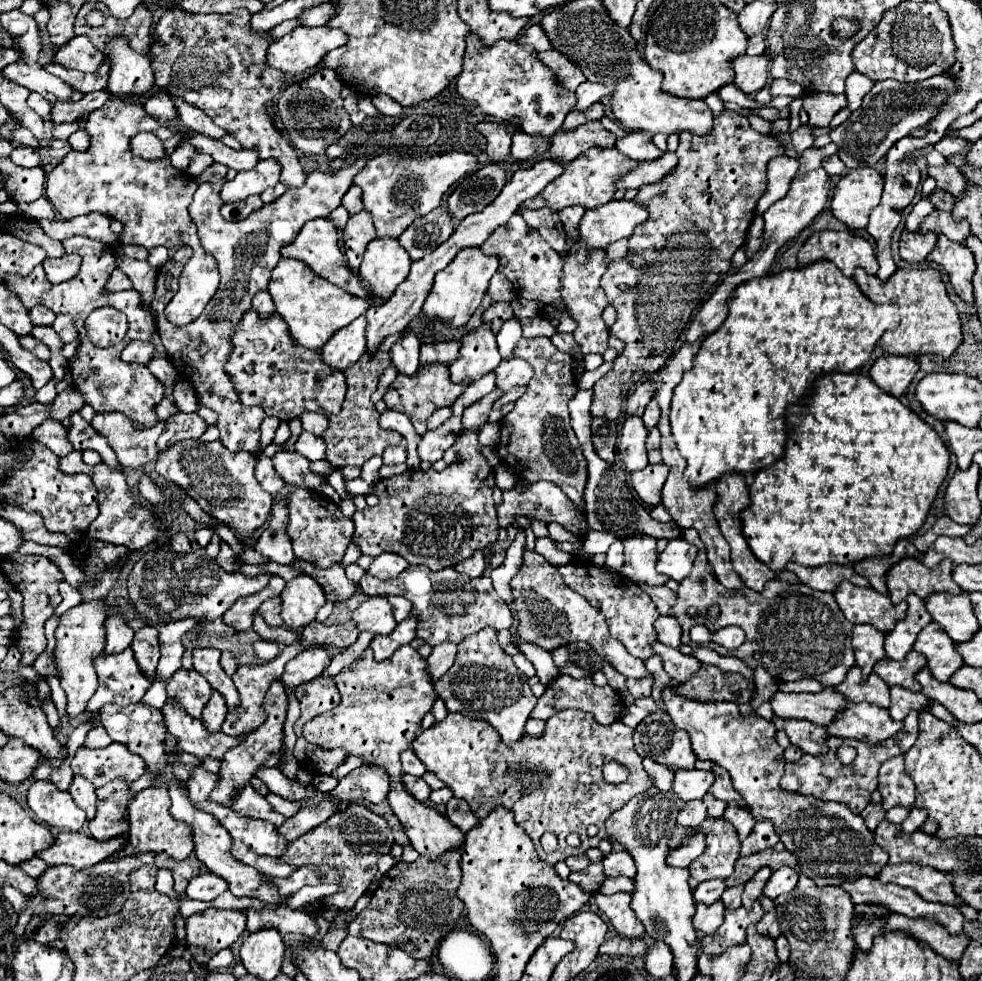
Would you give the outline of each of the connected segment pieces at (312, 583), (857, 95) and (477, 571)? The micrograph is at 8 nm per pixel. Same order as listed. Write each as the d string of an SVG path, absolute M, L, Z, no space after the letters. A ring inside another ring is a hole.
M307 575L293 577L281 591L281 599L283 599L281 617L285 621L285 627L291 631L299 631L305 625L309 625L315 619L317 611L325 605L321 585Z
M851 73L847 77L847 89L845 89L845 95L847 95L847 101L849 101L849 109L859 109L861 107L861 101L863 97L871 91L873 87L873 81L861 73Z
M477 551L477 553L473 553L473 557L469 557L469 561L461 561L455 569L469 577L481 577L485 571L485 555L481 551Z

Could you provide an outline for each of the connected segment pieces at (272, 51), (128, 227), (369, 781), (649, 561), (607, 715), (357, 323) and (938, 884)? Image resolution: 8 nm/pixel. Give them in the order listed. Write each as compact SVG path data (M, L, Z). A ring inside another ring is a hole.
M297 27L269 47L267 63L283 73L303 73L347 41L349 37L341 29Z
M111 97L101 109L89 113L83 127L91 135L91 147L87 151L71 151L47 177L45 191L47 191L47 199L51 201L53 209L57 211L57 217L73 219L77 215L87 215L87 213L97 211L97 213L103 213L103 215L123 223L123 233L119 237L123 245L143 245L145 249L153 249L159 245L163 245L167 249L187 245L189 237L195 233L195 223L191 221L189 205L193 201L197 181L187 177L183 171L177 171L169 161L169 153L179 147L183 133L169 127L163 121L153 119L149 113L145 113L143 105L125 103L119 97ZM143 131L151 131L163 141L163 145L165 145L163 159L141 159L131 153L131 147L129 147L131 137L137 133L143 133Z
M377 765L359 767L339 781L339 785L327 793L329 799L335 799L343 805L347 803L381 803L389 793L391 781L385 769Z
M635 533L633 537L625 537L625 565L621 567L623 575L631 581L641 581L645 585L665 585L667 577L655 571L655 537Z
M559 675L557 681L553 681L553 683L547 687L545 695L539 697L539 701L537 701L537 705L535 705L533 713L531 713L531 717L547 721L549 717L553 717L555 713L559 713L559 711L563 711L563 709L581 709L581 711L591 713L597 723L601 723L601 725L611 725L613 721L617 721L617 719L621 717L623 699L621 699L621 695L619 695L617 691L613 691L609 685L597 687L591 677L573 679L573 677L569 677L569 675Z
M365 317L355 319L345 329L339 329L323 347L323 361L335 369L347 369L359 361L359 357L367 351L365 341Z
M915 863L885 865L877 879L883 883L895 883L901 887L909 887L927 901L965 905L965 901L961 901L961 897L953 889L953 877L933 867L923 867Z

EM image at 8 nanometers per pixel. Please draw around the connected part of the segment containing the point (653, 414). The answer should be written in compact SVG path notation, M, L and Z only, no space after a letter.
M651 399L651 401L649 401L649 405L647 405L647 409L645 409L645 413L643 413L645 427L647 427L647 429L653 429L653 427L657 425L657 421L659 421L659 415L661 415L659 403L657 403L655 399Z

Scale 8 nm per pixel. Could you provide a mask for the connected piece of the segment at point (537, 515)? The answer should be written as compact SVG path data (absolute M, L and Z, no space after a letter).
M537 481L533 485L529 485L525 491L517 491L517 489L509 489L509 491L503 491L503 499L501 499L501 505L497 507L497 517L499 517L499 527L507 529L509 525L515 525L515 519L517 517L527 517L527 519L537 519L537 521L543 521L543 523L559 523L563 525L567 531L583 537L587 533L587 523L585 523L585 517L581 511L575 509L575 505L565 497L565 493L549 483L549 481Z

